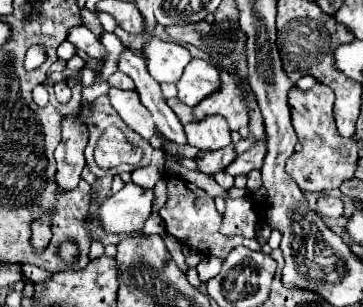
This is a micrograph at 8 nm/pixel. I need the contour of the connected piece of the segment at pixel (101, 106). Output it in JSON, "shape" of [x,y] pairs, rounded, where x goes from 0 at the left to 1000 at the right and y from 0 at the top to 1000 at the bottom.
{"shape":[[[275,313],[275,319],[259,332],[253,378],[248,378],[248,384],[237,384],[226,365],[220,365],[220,384],[226,384],[226,391],[242,404],[242,417],[248,417],[248,456],[242,456],[242,476],[237,476],[237,489],[231,489],[231,502],[237,502],[237,541],[248,547],[248,560],[259,560],[270,580],[298,573],[298,567],[292,567],[281,547],[270,547],[264,528],[259,528],[259,482],[264,482],[270,450],[287,436],[287,423],[292,423],[298,410],[328,414],[344,443],[369,443],[369,427],[342,401],[342,391],[331,384],[331,371],[309,352],[298,313]]]}

